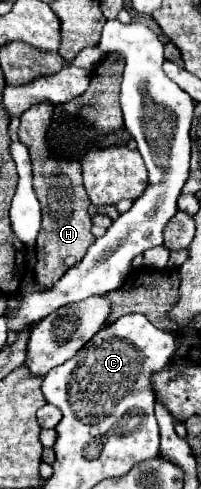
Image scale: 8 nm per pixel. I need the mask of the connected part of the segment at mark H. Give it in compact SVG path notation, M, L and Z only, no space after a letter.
M34 104L24 116L20 116L20 142L26 144L32 158L34 172L34 192L42 206L42 230L36 240L36 268L34 280L40 286L54 286L72 266L76 266L86 250L94 244L94 234L90 232L92 222L88 214L88 194L82 184L82 170L78 162L58 162L48 156L46 130L52 118L52 104Z

